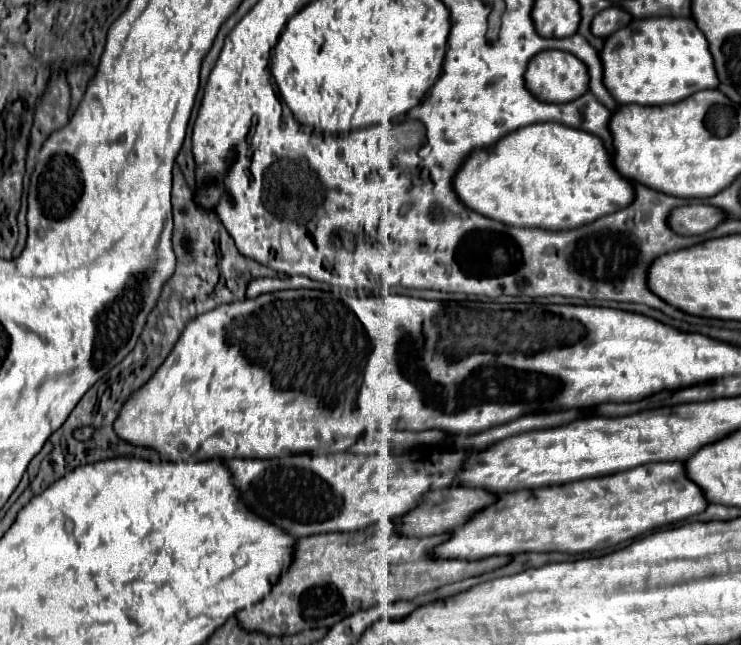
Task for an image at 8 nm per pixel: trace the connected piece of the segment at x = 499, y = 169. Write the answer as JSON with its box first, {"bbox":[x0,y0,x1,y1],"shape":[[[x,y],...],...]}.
{"bbox":[453,122,635,230],"shape":[[[555,122],[519,128],[497,144],[471,152],[453,188],[471,210],[487,218],[543,230],[573,230],[623,210],[635,200],[633,184],[613,168],[599,136]]]}

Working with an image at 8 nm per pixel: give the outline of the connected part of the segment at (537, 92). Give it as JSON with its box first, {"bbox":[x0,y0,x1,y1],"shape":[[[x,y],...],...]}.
{"bbox":[525,50,589,104],"shape":[[[545,50],[531,58],[529,68],[525,72],[525,86],[541,102],[555,102],[555,104],[573,102],[575,98],[581,98],[589,90],[587,66],[577,56],[573,56],[569,52]]]}

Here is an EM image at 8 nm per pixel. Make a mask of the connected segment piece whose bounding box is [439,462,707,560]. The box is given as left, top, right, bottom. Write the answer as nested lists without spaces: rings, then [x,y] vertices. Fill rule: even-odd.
[[[667,462],[667,464],[643,464],[636,468],[631,468],[631,472],[619,472],[615,475],[590,478],[581,480],[579,484],[563,484],[559,488],[537,488],[535,492],[531,490],[523,490],[523,492],[509,492],[509,494],[501,494],[501,498],[477,512],[467,524],[463,524],[461,528],[457,528],[451,538],[447,542],[443,542],[439,546],[439,556],[451,556],[451,558],[461,558],[461,560],[479,560],[479,558],[487,558],[487,556],[495,556],[495,554],[521,554],[521,552],[564,552],[564,553],[585,553],[597,548],[607,548],[607,546],[613,546],[613,544],[619,544],[627,538],[635,538],[639,534],[645,534],[653,528],[659,528],[659,526],[665,526],[665,524],[671,524],[671,522],[679,522],[679,520],[685,520],[693,514],[701,514],[705,512],[707,508],[707,500],[705,500],[705,494],[703,490],[687,476],[685,472],[685,464],[675,464],[675,462]]]

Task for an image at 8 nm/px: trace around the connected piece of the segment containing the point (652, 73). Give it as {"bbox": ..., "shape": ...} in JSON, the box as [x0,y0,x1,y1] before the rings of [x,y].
{"bbox":[601,16,719,106],"shape":[[[667,16],[667,18],[651,18],[651,20],[633,20],[631,26],[611,34],[605,40],[601,60],[603,60],[603,84],[619,104],[649,104],[649,106],[673,104],[685,100],[687,96],[699,90],[719,86],[709,44],[693,18]]]}

